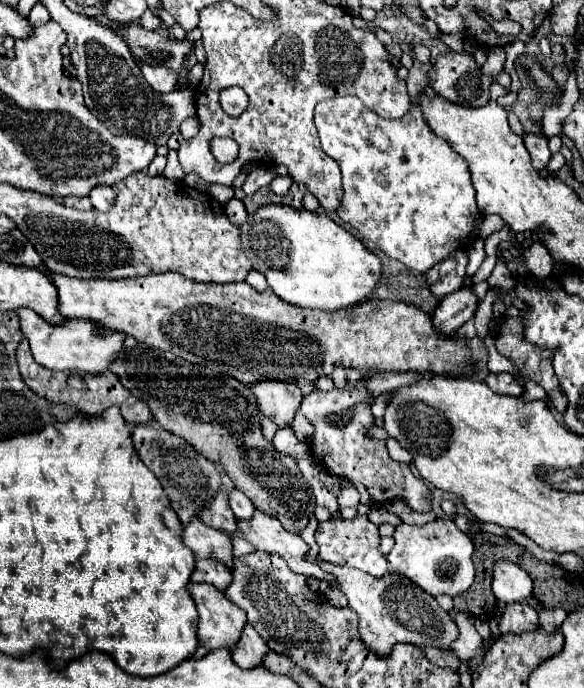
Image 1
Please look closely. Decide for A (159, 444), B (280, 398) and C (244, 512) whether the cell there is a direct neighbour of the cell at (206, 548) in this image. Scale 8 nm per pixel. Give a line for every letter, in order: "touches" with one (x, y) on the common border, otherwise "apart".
A: touches (189, 519)
B: apart
C: apart

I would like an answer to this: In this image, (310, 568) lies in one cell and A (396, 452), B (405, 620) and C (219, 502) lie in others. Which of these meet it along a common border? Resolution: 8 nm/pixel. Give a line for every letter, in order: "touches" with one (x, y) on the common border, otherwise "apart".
A: apart
B: touches (327, 572)
C: touches (236, 526)

